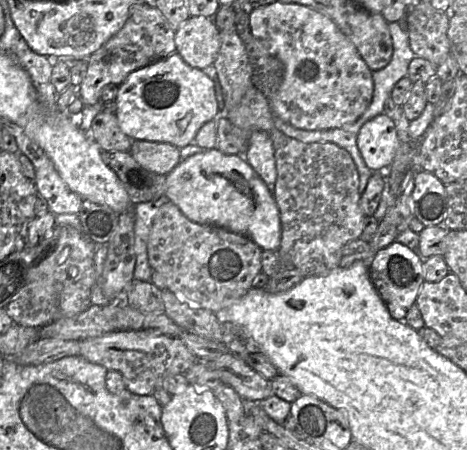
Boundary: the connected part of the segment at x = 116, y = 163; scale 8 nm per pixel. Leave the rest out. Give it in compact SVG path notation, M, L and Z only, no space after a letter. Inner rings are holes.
M102 151L101 156L122 182L133 205L165 194L166 175L145 169L129 151Z

